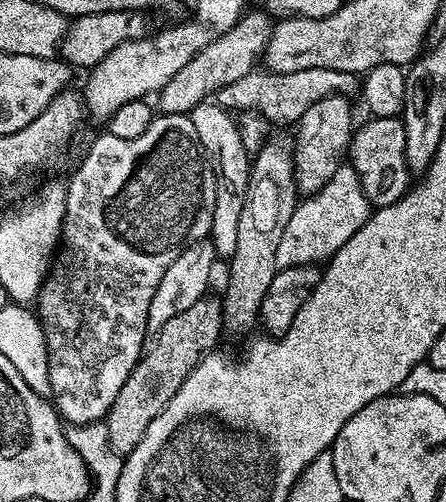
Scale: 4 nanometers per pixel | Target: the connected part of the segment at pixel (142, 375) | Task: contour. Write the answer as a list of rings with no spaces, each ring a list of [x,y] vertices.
[[[214,294],[201,297],[194,306],[189,306],[189,310],[169,318],[169,322],[154,333],[153,343],[139,357],[137,366],[129,378],[125,378],[125,386],[121,386],[121,394],[113,398],[113,406],[107,411],[105,423],[112,449],[120,454],[135,449],[145,430],[149,430],[149,422],[169,406],[169,398],[181,390],[181,382],[189,378],[191,371],[218,345],[215,343],[223,335],[223,302]]]

